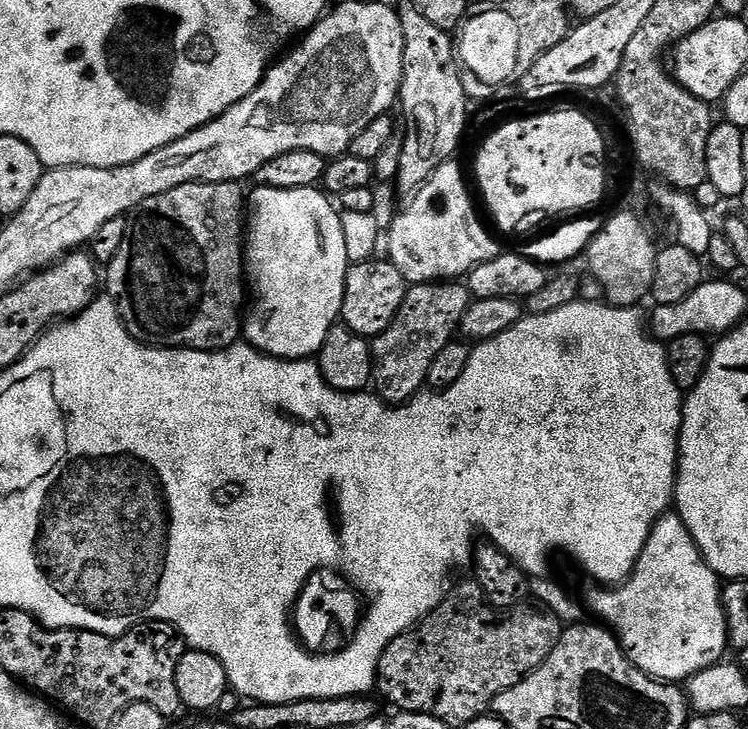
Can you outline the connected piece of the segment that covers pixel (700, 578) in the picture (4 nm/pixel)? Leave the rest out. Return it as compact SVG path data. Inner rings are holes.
M665 514L660 517L660 521L658 521L654 525L654 527L652 527L652 529L650 530L650 538L648 539L648 541L646 542L646 546L642 550L642 554L638 558L638 562L634 566L634 570L632 571L632 573L629 574L627 580L625 580L623 584L618 584L615 586L596 586L596 587L593 587L593 589L594 589L593 592L590 593L588 596L588 602L586 601L587 607L590 609L590 612L591 612L590 607L592 607L593 614L597 616L597 617L596 616L593 616L593 617L595 617L595 619L597 621L603 622L605 625L607 625L607 627L609 629L611 629L611 631L613 633L615 633L615 635L619 639L621 648L623 648L624 653L626 653L628 655L628 659L631 660L634 667L641 668L642 671L645 672L645 674L647 674L647 676L652 677L653 680L662 680L665 682L684 682L684 681L687 681L689 676L693 676L694 674L698 674L702 670L706 670L710 666L714 666L715 664L719 664L719 663L721 663L721 661L723 661L725 659L724 651L726 651L727 649L729 650L730 643L729 643L729 634L728 634L727 615L724 612L724 602L723 602L723 598L721 596L722 580L721 580L721 577L716 575L715 570L713 570L713 568L711 566L709 566L709 564L707 564L706 561L704 561L704 557L701 556L701 554L700 554L700 549L696 547L696 543L694 542L694 538L686 530L686 526L682 522L682 518L679 516L679 514Z

